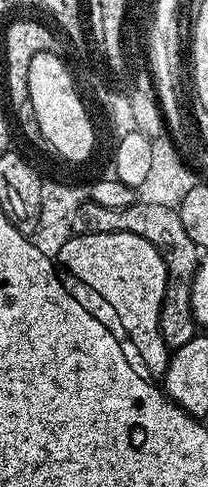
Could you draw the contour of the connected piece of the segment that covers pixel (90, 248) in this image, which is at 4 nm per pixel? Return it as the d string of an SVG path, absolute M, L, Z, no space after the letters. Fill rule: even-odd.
M127 231L112 233L74 233L64 242L64 247L56 258L58 274L63 285L103 323L116 337L120 349L124 349L124 357L140 377L158 381L165 376L166 367L170 363L171 352L166 346L164 337L160 337L160 309L166 292L166 262L144 237Z

